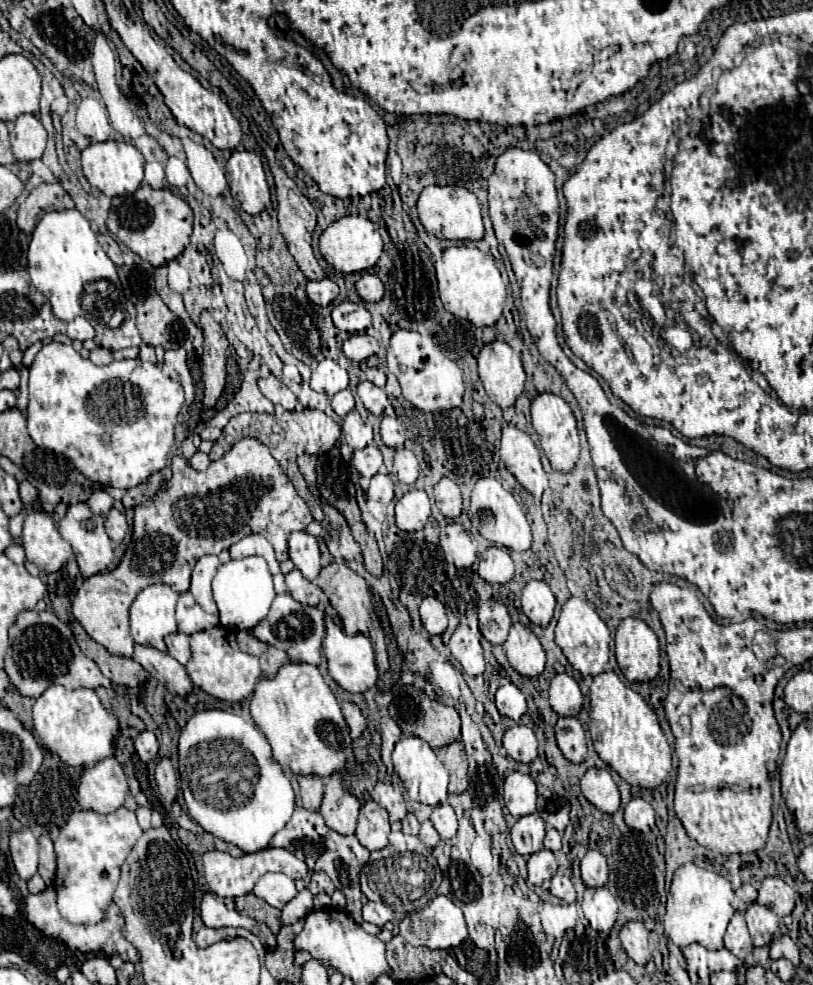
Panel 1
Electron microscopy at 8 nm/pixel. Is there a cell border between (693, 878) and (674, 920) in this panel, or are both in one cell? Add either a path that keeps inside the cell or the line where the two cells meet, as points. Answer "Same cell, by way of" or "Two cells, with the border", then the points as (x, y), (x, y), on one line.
Same cell, by way of (685, 899)

